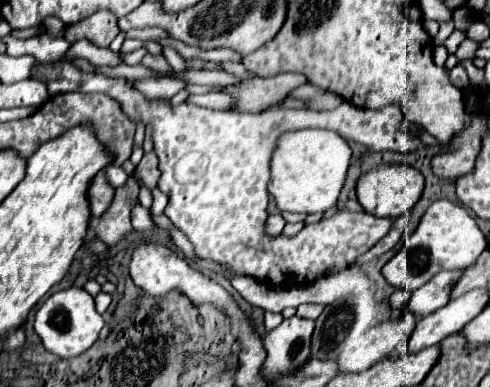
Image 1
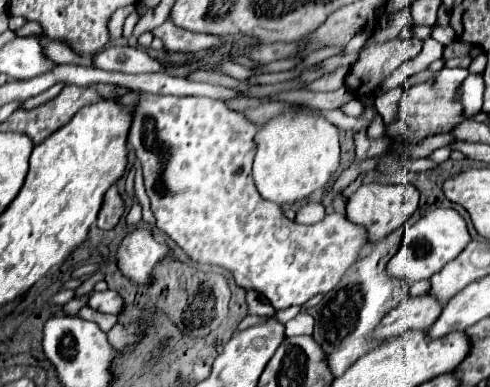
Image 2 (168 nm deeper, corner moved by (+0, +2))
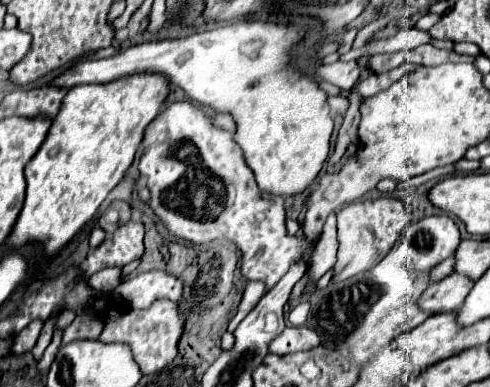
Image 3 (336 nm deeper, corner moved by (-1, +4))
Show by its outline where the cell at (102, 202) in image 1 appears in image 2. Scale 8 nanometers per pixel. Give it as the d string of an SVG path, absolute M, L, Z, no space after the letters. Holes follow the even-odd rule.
M112 185L110 191L104 195L104 203L102 203L96 225L100 229L112 229L118 223L118 219L122 217L122 213L124 213L124 201L122 201L116 185Z

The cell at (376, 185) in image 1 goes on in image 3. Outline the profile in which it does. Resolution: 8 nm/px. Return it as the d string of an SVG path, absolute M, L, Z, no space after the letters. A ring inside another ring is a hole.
M375 199L365 203L351 203L339 209L337 213L337 237L339 237L339 255L333 267L331 283L345 281L357 273L369 271L377 261L381 261L389 249L395 245L403 229L411 219L411 211L399 199Z

